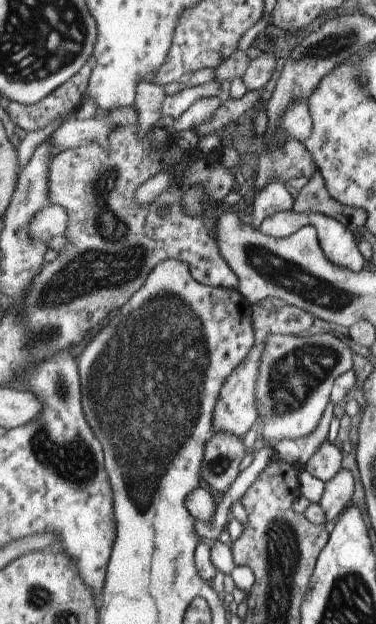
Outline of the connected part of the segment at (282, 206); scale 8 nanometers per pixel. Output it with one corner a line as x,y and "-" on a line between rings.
272,181
257,191
252,201
251,224
254,229
269,215
279,211
288,211
292,207
293,199
286,192
284,184
280,181

